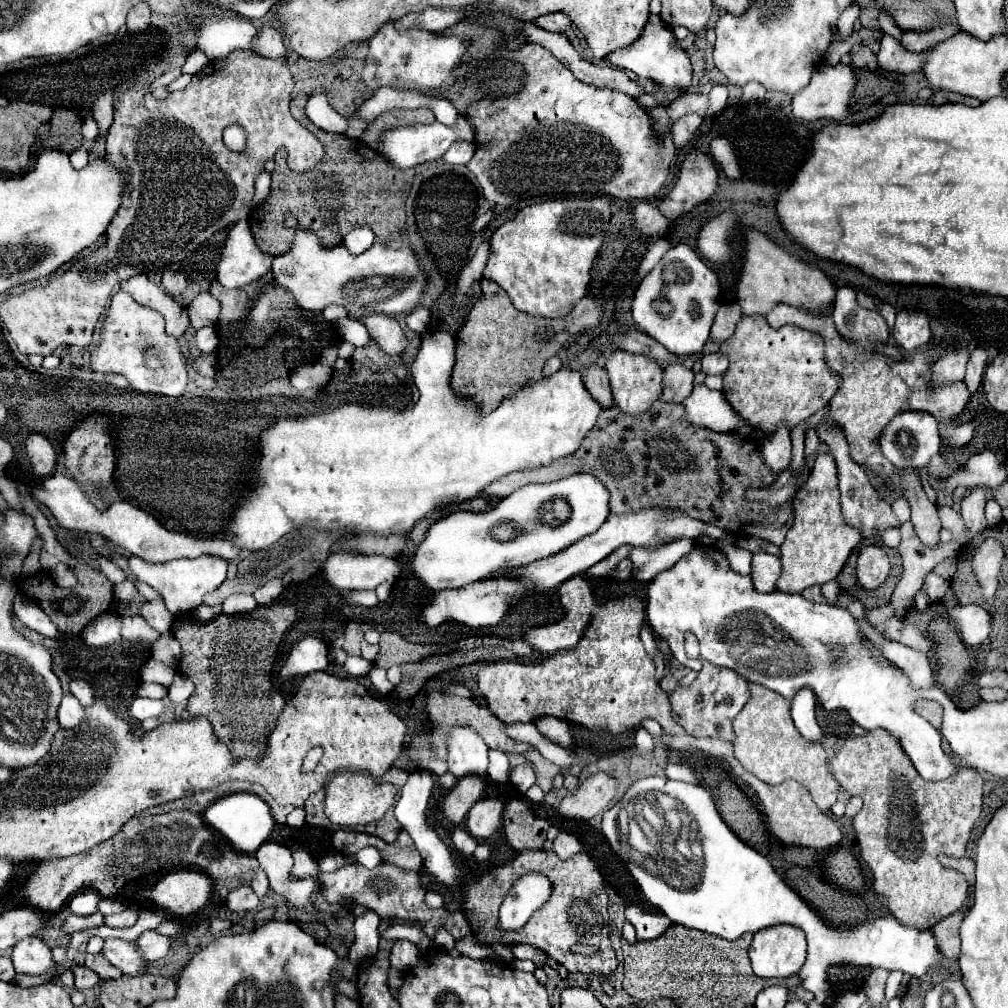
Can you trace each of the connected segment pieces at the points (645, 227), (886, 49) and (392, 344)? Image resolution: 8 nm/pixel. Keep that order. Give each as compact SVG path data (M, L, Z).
M641 201L635 205L635 227L639 227L639 233L643 235L659 235L671 227L671 219L667 219L651 201Z
M883 35L881 49L877 53L877 63L889 73L913 73L921 69L921 59L925 53L909 53L891 35Z
M361 315L361 317L355 317L359 319L369 335L375 339L375 343L389 355L393 353L401 353L407 345L407 337L403 335L403 329L399 327L399 323L389 317L389 315Z

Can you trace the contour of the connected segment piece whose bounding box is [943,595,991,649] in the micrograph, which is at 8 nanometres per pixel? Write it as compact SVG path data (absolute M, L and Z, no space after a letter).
M949 595L943 599L943 603L945 603L951 619L959 627L961 639L967 645L971 645L973 649L977 649L989 637L990 615L979 605L961 605L957 599L949 599Z

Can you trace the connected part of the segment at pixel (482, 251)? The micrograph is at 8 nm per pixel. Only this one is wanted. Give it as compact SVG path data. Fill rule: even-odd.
M481 243L477 253L473 255L473 259L465 265L465 269L459 275L459 285L457 285L457 305L461 305L465 301L465 293L469 291L469 287L475 281L483 279L483 269L485 263L489 261L489 243Z

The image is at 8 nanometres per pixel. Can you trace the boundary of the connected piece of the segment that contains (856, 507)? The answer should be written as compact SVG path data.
M821 419L817 423L817 435L819 439L829 447L829 453L835 457L835 463L837 463L837 471L839 471L839 491L841 491L841 511L843 511L843 517L849 525L857 527L863 531L863 537L867 539L873 539L877 537L883 529L887 527L897 527L897 519L891 511L891 505L881 499L881 495L875 491L875 487L871 485L871 479L869 475L861 469L861 465L857 465L851 455L849 455L849 445L847 445L847 437L843 433L841 427L837 427L833 421L829 419Z

